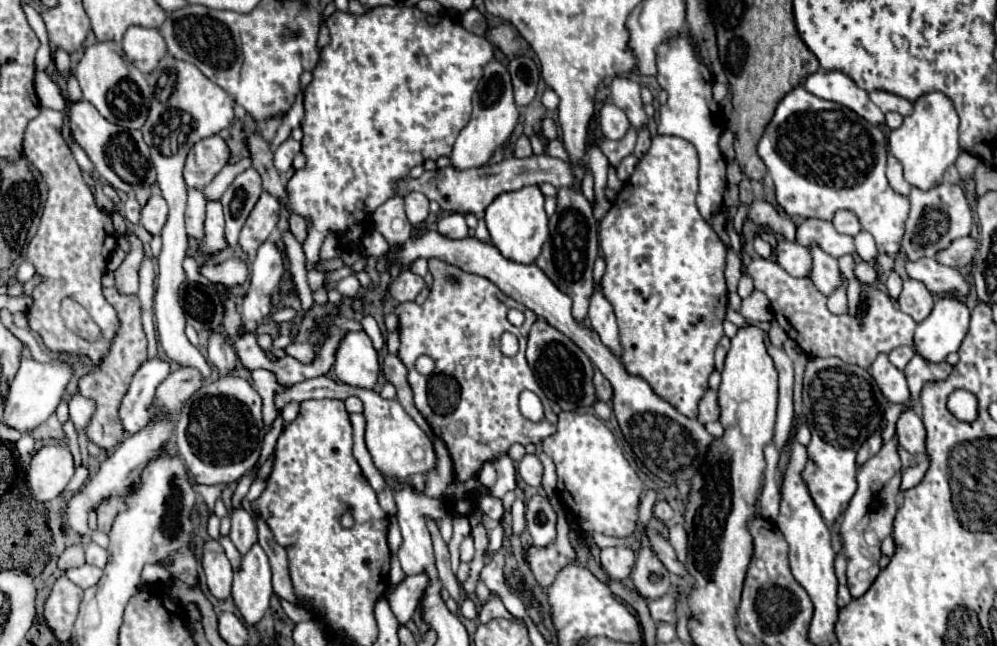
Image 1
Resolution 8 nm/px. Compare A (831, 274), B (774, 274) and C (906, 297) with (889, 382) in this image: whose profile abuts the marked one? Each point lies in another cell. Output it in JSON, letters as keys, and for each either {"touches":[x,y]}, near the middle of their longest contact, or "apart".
{"A":"apart","B":{"touches":[876,357]},"C":"apart"}

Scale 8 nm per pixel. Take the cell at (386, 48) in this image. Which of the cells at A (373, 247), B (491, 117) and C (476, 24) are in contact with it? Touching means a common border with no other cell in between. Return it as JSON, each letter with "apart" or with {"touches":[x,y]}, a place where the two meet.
{"A":{"touches":[363,236]},"B":{"touches":[472,105]},"C":{"touches":[467,29]}}

